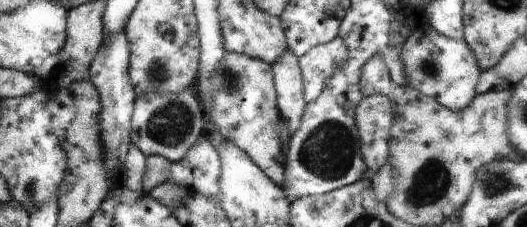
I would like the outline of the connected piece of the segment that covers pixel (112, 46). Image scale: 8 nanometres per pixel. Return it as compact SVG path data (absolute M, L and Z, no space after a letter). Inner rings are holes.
M105 33L104 45L101 46L95 61L92 63L91 83L100 92L100 100L103 104L101 121L103 123L103 136L105 147L108 147L109 155L125 155L131 143L131 123L133 111L133 89L131 82L131 48L128 38L124 33L108 35Z

